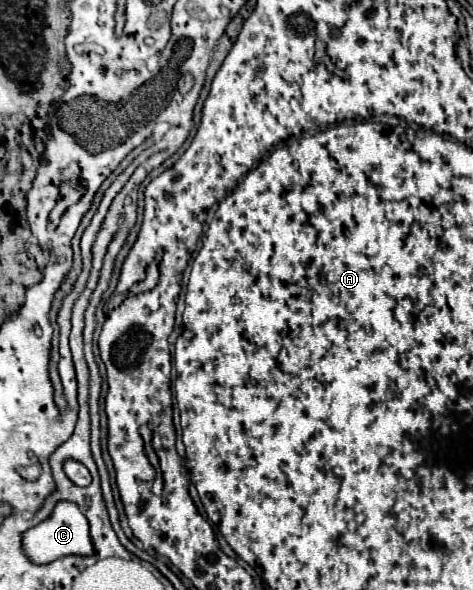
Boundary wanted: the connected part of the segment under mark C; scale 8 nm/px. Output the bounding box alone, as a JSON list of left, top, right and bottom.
[22,500,96,564]

